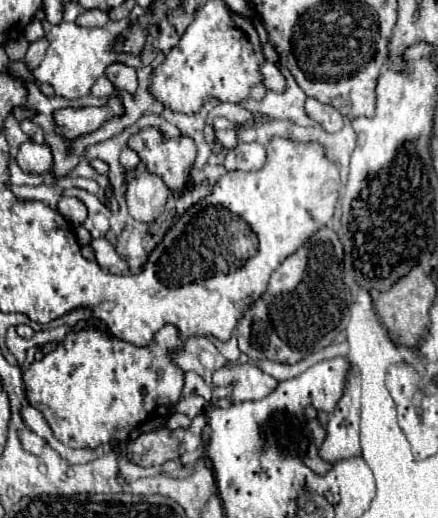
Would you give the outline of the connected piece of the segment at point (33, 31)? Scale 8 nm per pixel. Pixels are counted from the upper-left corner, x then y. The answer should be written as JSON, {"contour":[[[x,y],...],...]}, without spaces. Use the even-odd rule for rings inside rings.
{"contour":[[[37,18],[27,26],[27,30],[25,30],[25,38],[27,38],[29,42],[35,42],[35,40],[43,38],[43,26],[41,26],[41,22],[39,22]]]}

